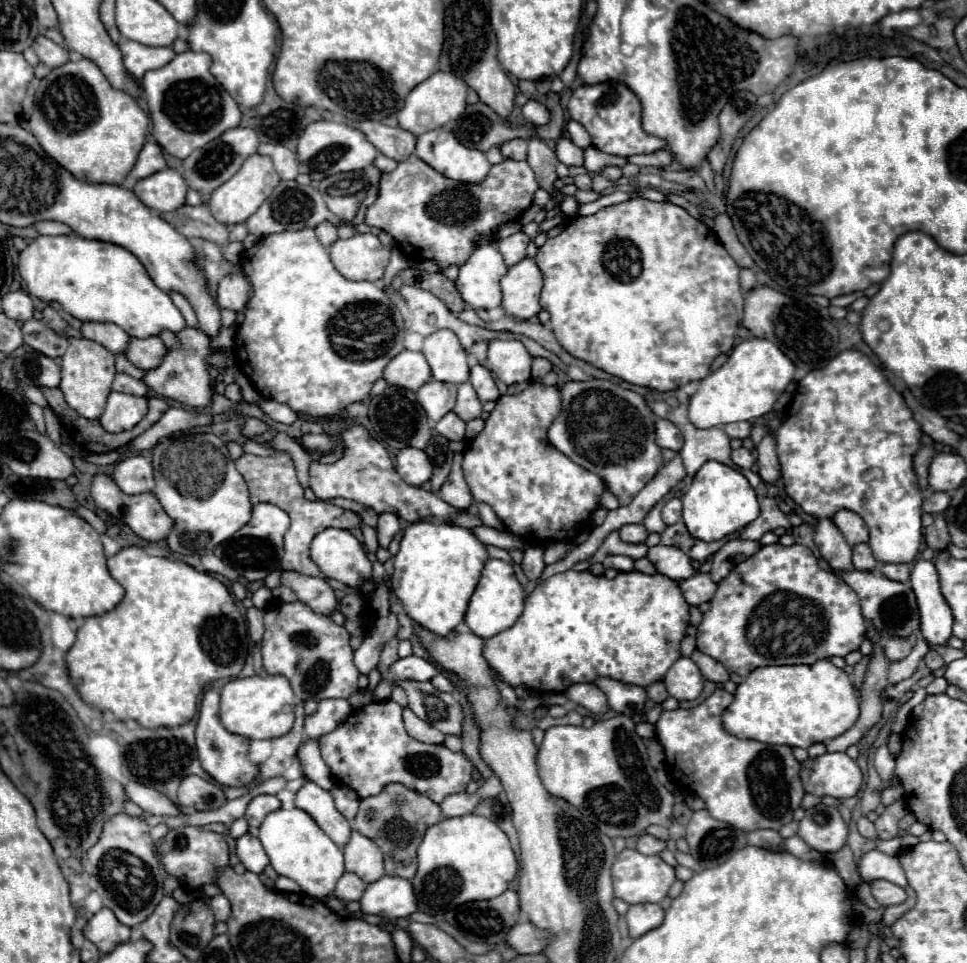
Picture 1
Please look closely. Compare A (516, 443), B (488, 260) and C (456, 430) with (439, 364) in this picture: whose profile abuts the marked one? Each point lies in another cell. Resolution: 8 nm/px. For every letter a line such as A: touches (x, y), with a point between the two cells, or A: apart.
A: apart
B: apart
C: apart

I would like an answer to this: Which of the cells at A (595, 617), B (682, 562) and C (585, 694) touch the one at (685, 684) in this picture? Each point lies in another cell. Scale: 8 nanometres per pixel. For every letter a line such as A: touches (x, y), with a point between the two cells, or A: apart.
A: touches (670, 666)
B: apart
C: apart

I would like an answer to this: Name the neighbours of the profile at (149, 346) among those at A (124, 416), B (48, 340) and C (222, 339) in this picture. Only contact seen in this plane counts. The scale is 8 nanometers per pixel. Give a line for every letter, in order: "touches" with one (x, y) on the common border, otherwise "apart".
A: apart
B: apart
C: apart

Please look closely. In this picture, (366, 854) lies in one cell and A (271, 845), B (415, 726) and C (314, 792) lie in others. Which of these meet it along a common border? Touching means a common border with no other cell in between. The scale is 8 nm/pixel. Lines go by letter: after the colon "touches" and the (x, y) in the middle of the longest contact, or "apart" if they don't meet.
A: touches (343, 860)
B: apart
C: touches (348, 839)

